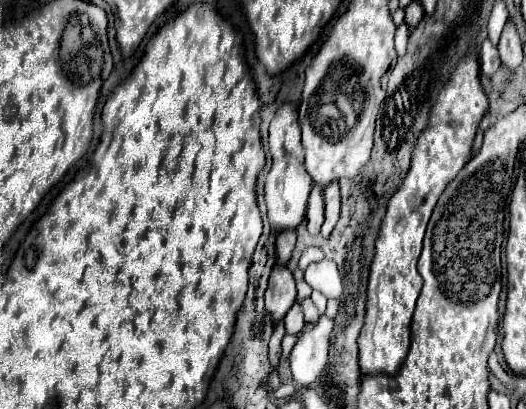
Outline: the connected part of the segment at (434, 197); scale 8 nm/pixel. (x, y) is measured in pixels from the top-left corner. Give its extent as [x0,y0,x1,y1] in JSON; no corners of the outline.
[358,51,488,373]

